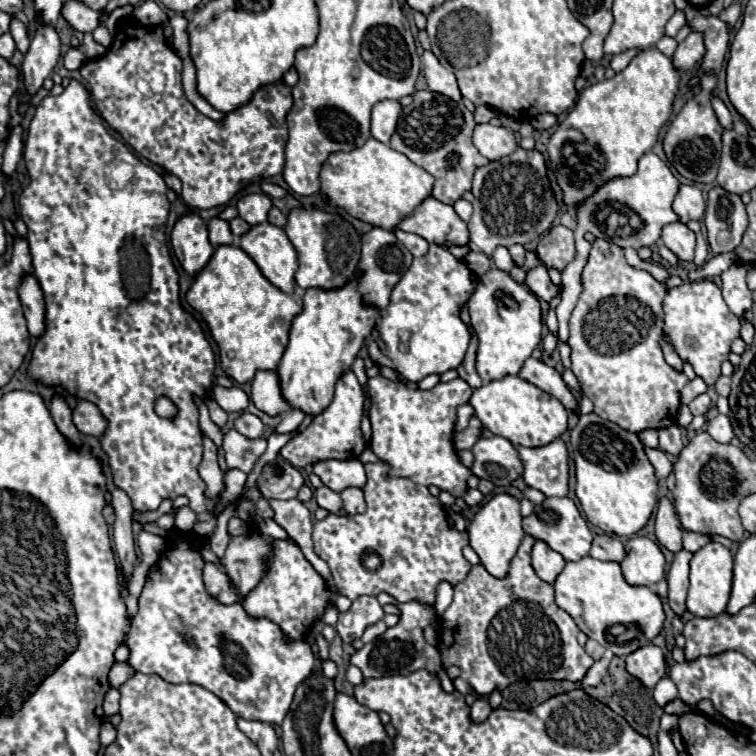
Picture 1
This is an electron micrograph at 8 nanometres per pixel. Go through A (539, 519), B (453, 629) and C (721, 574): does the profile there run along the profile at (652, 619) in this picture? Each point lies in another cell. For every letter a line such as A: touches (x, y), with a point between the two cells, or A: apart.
A: touches (578, 559)
B: touches (561, 607)
C: apart

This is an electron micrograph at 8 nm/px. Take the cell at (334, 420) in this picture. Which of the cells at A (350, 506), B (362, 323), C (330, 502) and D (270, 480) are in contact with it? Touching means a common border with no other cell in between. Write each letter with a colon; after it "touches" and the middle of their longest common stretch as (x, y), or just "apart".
A: apart
B: touches (333, 394)
C: apart
D: touches (289, 462)

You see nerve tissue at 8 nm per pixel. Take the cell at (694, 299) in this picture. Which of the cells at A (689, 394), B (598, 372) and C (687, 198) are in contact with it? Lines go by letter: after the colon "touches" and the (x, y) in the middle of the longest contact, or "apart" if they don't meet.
A: touches (703, 380)
B: touches (662, 305)
C: apart

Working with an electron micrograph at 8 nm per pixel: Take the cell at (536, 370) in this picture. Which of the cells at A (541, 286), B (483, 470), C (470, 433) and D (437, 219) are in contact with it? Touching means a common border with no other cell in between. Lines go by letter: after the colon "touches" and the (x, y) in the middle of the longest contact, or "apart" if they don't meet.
A: apart
B: apart
C: apart
D: apart

